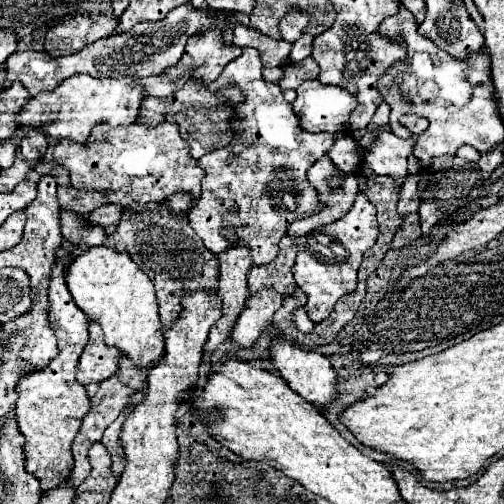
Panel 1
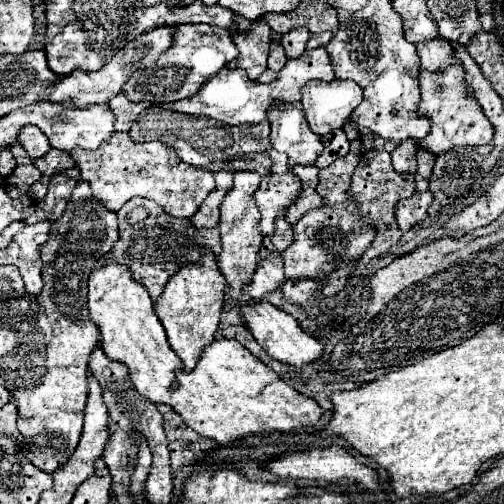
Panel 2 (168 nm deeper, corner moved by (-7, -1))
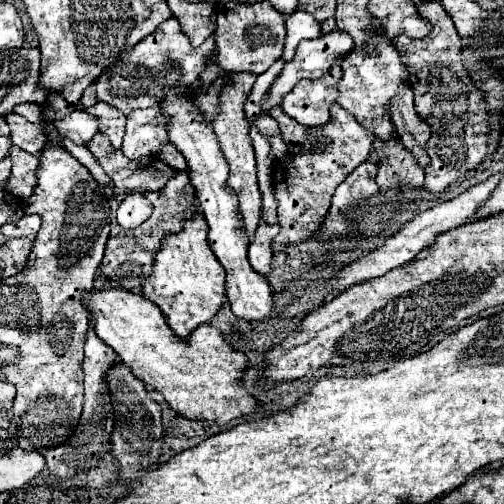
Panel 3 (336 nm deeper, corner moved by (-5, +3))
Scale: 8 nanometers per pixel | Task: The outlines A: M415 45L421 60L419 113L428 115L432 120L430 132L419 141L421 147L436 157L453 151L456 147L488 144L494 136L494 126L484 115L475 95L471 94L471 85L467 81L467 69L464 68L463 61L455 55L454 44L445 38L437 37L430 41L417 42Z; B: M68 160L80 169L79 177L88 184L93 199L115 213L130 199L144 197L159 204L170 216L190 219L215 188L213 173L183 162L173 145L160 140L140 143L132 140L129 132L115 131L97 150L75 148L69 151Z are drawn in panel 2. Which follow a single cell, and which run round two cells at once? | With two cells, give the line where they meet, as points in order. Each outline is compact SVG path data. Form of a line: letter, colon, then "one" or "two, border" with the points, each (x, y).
A: one
B: one

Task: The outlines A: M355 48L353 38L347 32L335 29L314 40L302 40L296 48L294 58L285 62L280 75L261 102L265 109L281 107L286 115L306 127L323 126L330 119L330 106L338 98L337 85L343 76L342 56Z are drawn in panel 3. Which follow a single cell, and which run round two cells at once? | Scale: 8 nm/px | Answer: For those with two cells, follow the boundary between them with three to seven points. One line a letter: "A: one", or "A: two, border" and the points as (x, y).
A: two, border (341, 57), (332, 63), (325, 74), (317, 78), (302, 78), (281, 99), (281, 106)

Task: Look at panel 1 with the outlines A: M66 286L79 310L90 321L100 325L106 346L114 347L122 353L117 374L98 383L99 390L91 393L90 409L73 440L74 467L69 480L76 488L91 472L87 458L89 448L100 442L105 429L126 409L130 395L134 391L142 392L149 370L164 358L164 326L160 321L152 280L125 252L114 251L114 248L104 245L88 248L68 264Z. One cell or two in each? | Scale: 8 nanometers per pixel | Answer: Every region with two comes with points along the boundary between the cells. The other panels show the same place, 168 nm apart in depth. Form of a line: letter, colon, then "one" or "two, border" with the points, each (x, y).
A: two, border (122, 356), (124, 355), (138, 368), (146, 368), (148, 370)

